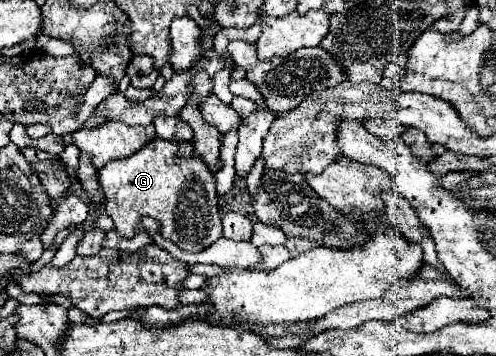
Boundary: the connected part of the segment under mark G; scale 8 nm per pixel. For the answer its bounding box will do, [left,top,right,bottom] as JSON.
[99,139,221,251]

